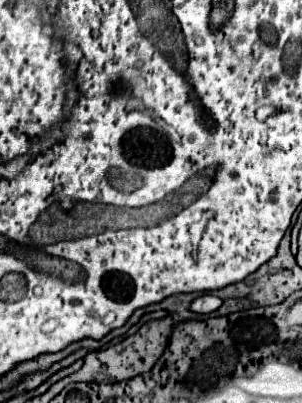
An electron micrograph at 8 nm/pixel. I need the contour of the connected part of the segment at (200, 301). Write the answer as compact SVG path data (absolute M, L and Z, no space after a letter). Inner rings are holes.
M200 295L200 297L192 303L192 311L196 311L196 313L212 313L212 311L216 311L220 305L222 305L222 299L220 299L220 297Z

